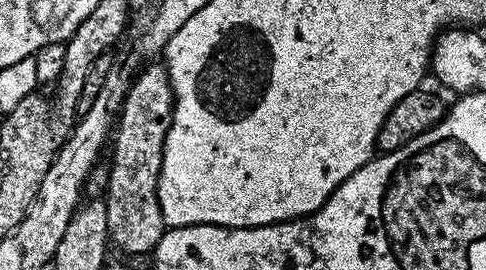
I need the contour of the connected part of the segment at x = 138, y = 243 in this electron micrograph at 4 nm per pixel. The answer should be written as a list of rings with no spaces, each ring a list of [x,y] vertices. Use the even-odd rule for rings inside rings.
[[[166,65],[151,66],[139,74],[139,79],[132,81],[123,97],[121,109],[117,115],[117,129],[113,134],[115,151],[111,154],[111,175],[107,178],[107,236],[127,254],[147,254],[154,251],[161,240],[165,223],[161,204],[157,196],[159,173],[163,163],[163,145],[167,130],[171,127],[171,110],[175,106],[175,98],[171,95],[171,81],[167,75]]]

